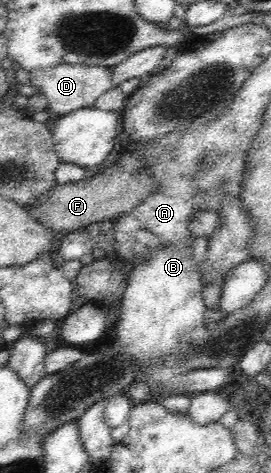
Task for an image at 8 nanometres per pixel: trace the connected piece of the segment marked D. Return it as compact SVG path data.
M82 63L55 65L50 68L38 68L30 77L31 85L37 89L37 93L44 94L48 100L47 104L50 104L50 110L58 116L68 114L77 108L94 106L95 100L103 92L110 91L116 86L111 79L111 70L106 67L88 67Z

